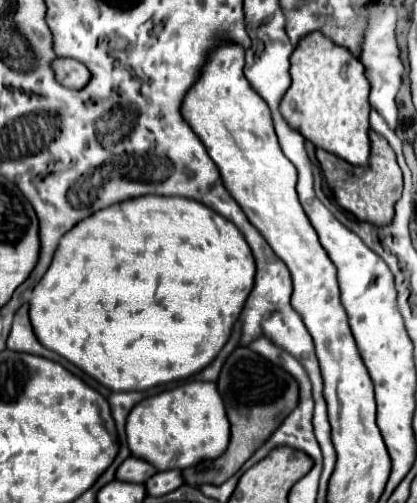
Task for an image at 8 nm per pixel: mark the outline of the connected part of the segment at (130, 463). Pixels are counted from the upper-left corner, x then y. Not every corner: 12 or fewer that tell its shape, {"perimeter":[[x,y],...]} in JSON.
{"perimeter":[[136,456],[126,458],[116,478],[146,482],[156,468]]}

